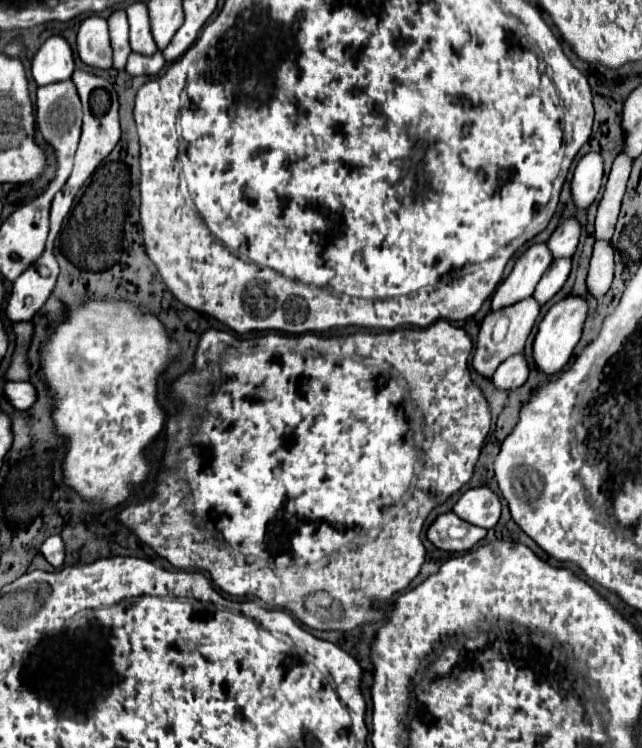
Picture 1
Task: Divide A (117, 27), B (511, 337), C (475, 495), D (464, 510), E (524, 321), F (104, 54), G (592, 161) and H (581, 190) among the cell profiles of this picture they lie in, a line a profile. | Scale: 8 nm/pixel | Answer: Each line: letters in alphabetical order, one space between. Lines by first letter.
A
B E
C D
F
G H

